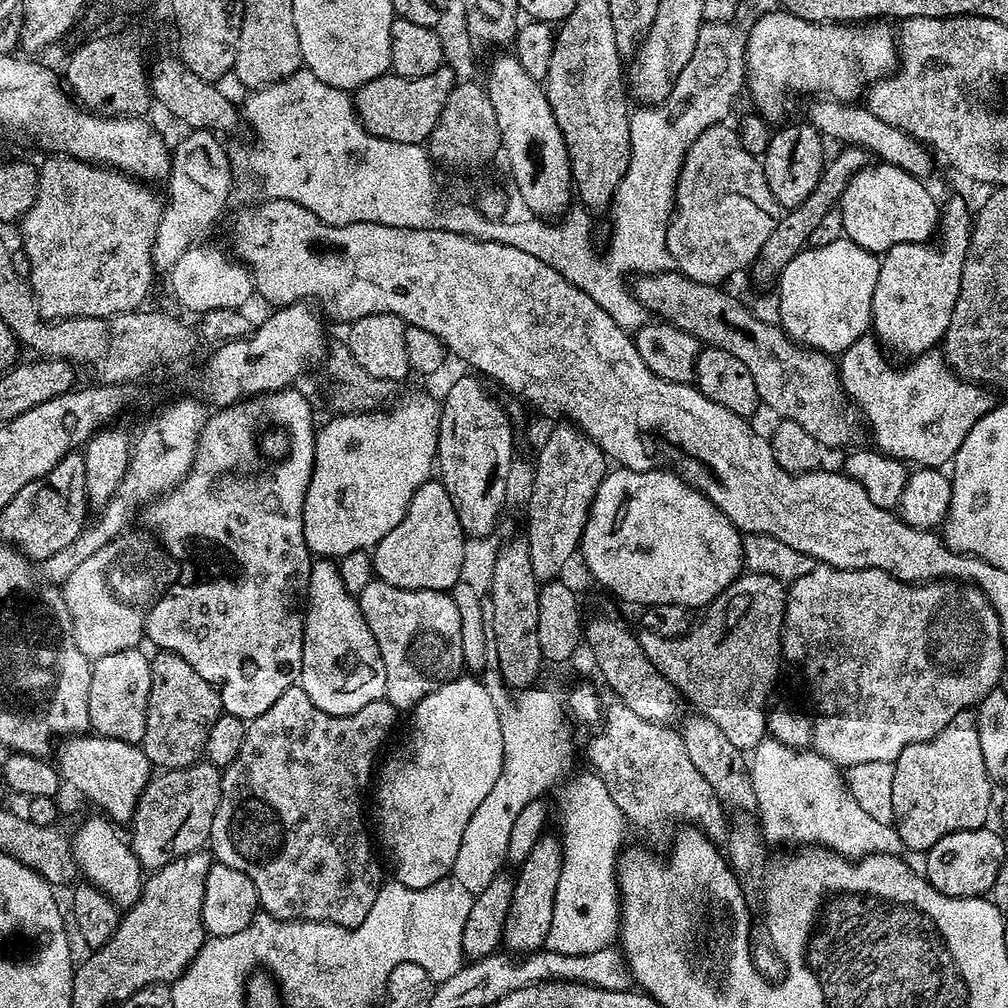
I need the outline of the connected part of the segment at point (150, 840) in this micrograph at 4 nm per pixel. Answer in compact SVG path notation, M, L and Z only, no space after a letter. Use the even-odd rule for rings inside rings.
M197 762L189 768L169 768L153 775L131 813L130 847L140 860L141 869L161 868L174 858L199 851L209 843L220 801L221 779L221 769L207 762Z

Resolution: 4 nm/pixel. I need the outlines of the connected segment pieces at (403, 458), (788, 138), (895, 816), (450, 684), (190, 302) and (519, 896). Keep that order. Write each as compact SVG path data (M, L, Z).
M412 392L409 396L404 396L400 401L398 400L391 405L393 408L389 412L384 412L385 410L373 410L371 412L333 415L333 420L325 428L321 427L317 431L316 465L312 471L308 493L304 495L304 540L308 543L309 553L315 554L320 558L341 558L350 554L351 551L375 549L376 543L382 538L386 538L386 534L390 530L394 530L394 526L398 526L398 522L402 522L402 518L406 514L414 494L433 475L436 462L436 439L440 429L441 405L437 401L435 404L424 392Z
M808 122L787 124L780 126L785 128L777 127L773 131L762 157L764 177L770 194L774 194L774 198L784 210L798 207L811 194L826 163L823 152L825 141L820 133Z
M971 711L959 712L934 738L914 742L898 754L892 764L894 778L890 786L890 802L892 803L892 824L895 827L901 845L912 852L926 854L946 834L954 834L962 830L974 830L985 827L989 823L988 811L993 811L993 781L986 774L986 766L982 762L982 748L978 746L976 718Z
M460 676L449 678L438 685L426 698L422 698L416 707L411 709L412 737L408 740L408 748L400 748L384 765L379 765L374 776L374 792L376 788L376 804L380 807L380 836L384 839L384 848L388 851L390 859L396 863L395 883L405 884L411 888L425 888L434 882L445 879L451 873L454 866L454 858L458 858L458 846L462 846L462 830L466 828L466 822L470 822L474 810L482 803L482 798L490 794L500 784L500 775L504 769L504 743L502 742L502 728L498 712L494 706L490 694L484 689L483 683L472 676Z
M188 248L182 258L171 268L172 292L184 308L203 314L219 308L243 309L248 299L253 299L252 278L247 268L231 255L223 256L216 248Z
M544 834L538 838L537 845L530 852L530 856L518 866L517 872L520 873L515 873L512 881L512 897L508 907L508 916L504 920L504 936L502 939L503 947L509 953L527 954L537 952L547 945L548 935L550 934L550 922L554 916L554 894L556 893L558 874L563 861L563 843L557 837L555 840L550 834Z

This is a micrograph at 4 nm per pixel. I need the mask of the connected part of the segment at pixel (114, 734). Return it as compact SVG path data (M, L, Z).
M139 647L106 654L92 665L88 723L98 736L114 738L137 746L143 745L146 734L146 706L150 698L150 660L140 653Z

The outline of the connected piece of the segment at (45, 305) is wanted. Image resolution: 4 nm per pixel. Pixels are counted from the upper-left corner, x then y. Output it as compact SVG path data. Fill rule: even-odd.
M57 155L55 158L48 158L48 161L38 168L36 177L36 197L25 216L18 221L20 227L20 240L24 243L24 256L28 259L28 272L26 280L32 289L32 296L36 300L36 308L46 321L58 321L64 319L80 318L102 318L122 314L123 312L139 309L148 291L152 288L152 274L154 267L152 262L152 247L155 242L155 230L158 228L162 209L162 200L151 196L143 183L137 182L131 176L125 176L114 168L106 168L99 164L87 164L85 160L74 160L71 156Z

